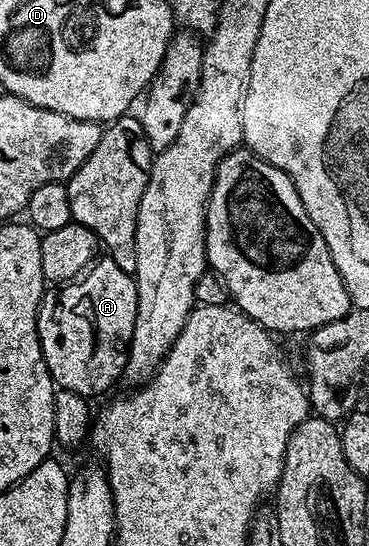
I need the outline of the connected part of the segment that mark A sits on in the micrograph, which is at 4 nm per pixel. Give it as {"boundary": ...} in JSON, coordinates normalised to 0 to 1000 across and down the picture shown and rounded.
{"boundary":[[[295,473],[260,474],[222,505],[195,511],[182,518],[192,520],[176,522],[173,527],[149,527],[141,535],[136,529],[136,533],[119,540],[117,551],[106,557],[106,625],[111,626],[111,641],[117,643],[117,654],[127,665],[127,676],[138,687],[138,694],[149,698],[160,711],[198,714],[222,725],[255,729],[255,725],[274,723],[276,718],[295,716],[312,701],[325,701],[333,687],[333,672],[344,667],[344,637],[355,630],[360,597],[371,582],[371,524],[366,522],[363,504],[339,495],[328,495],[328,487],[317,487],[317,480],[306,480]]]}

